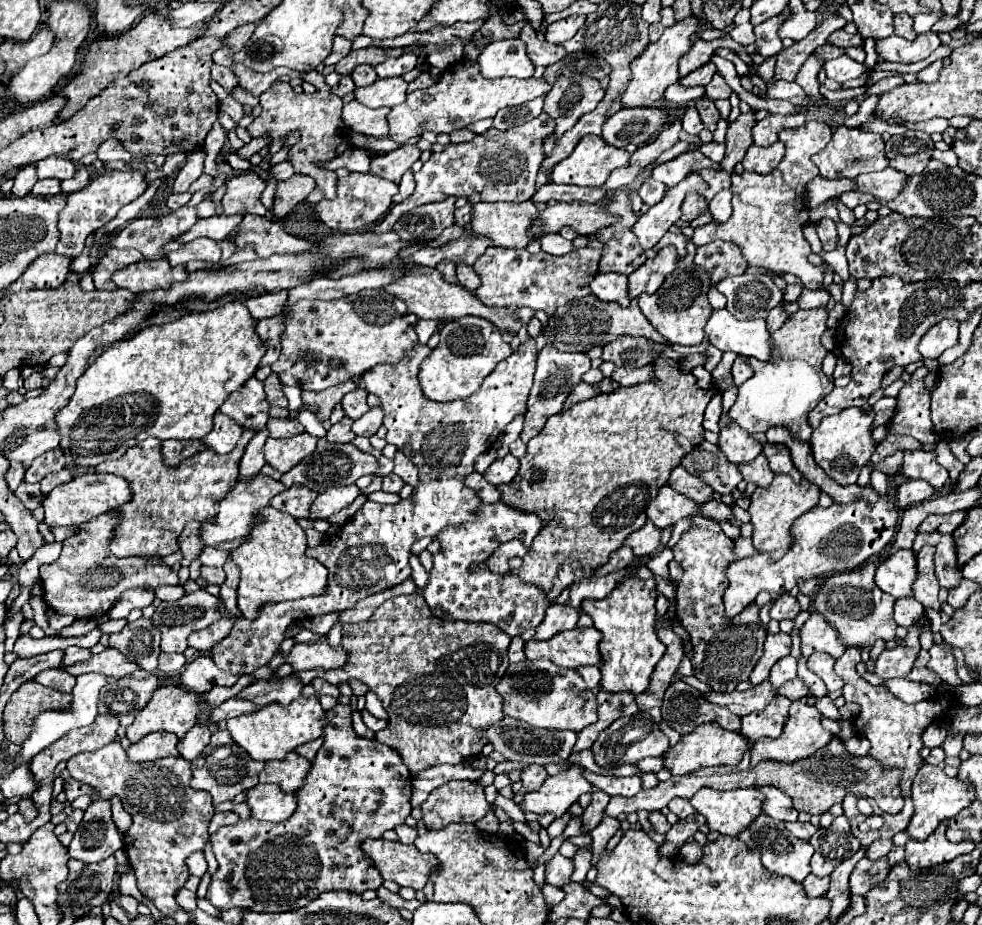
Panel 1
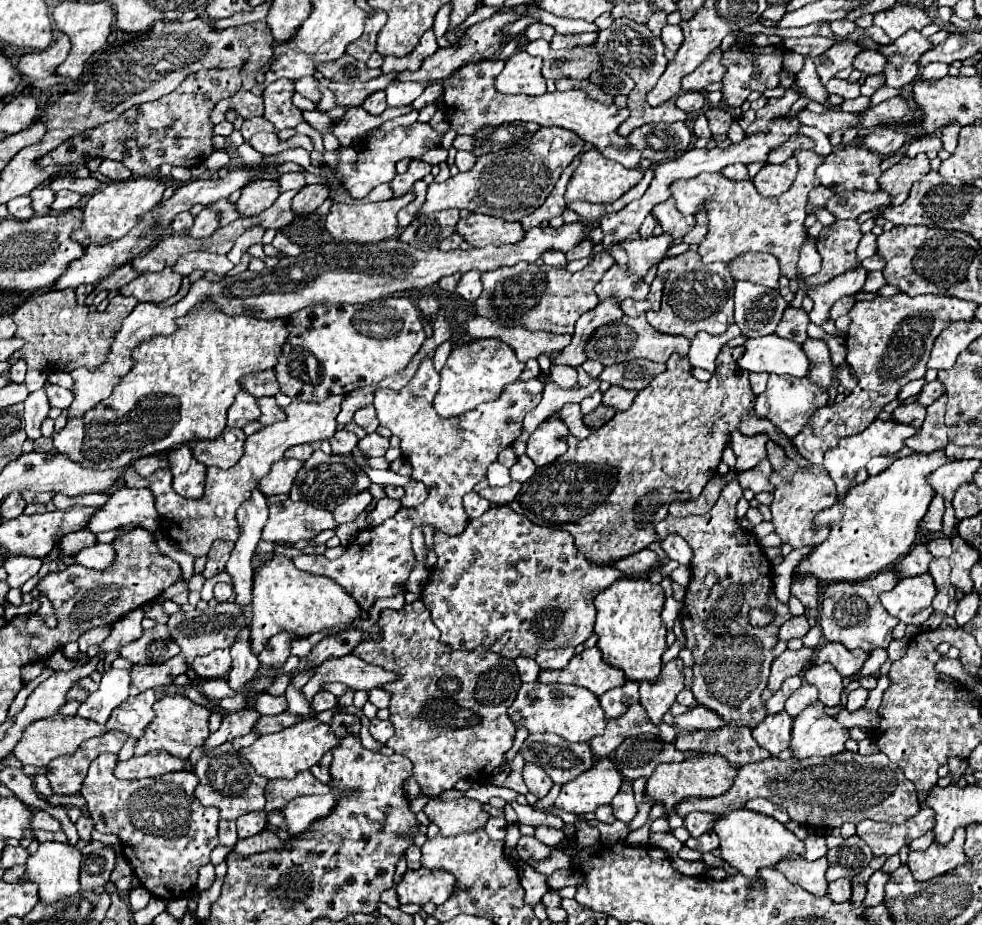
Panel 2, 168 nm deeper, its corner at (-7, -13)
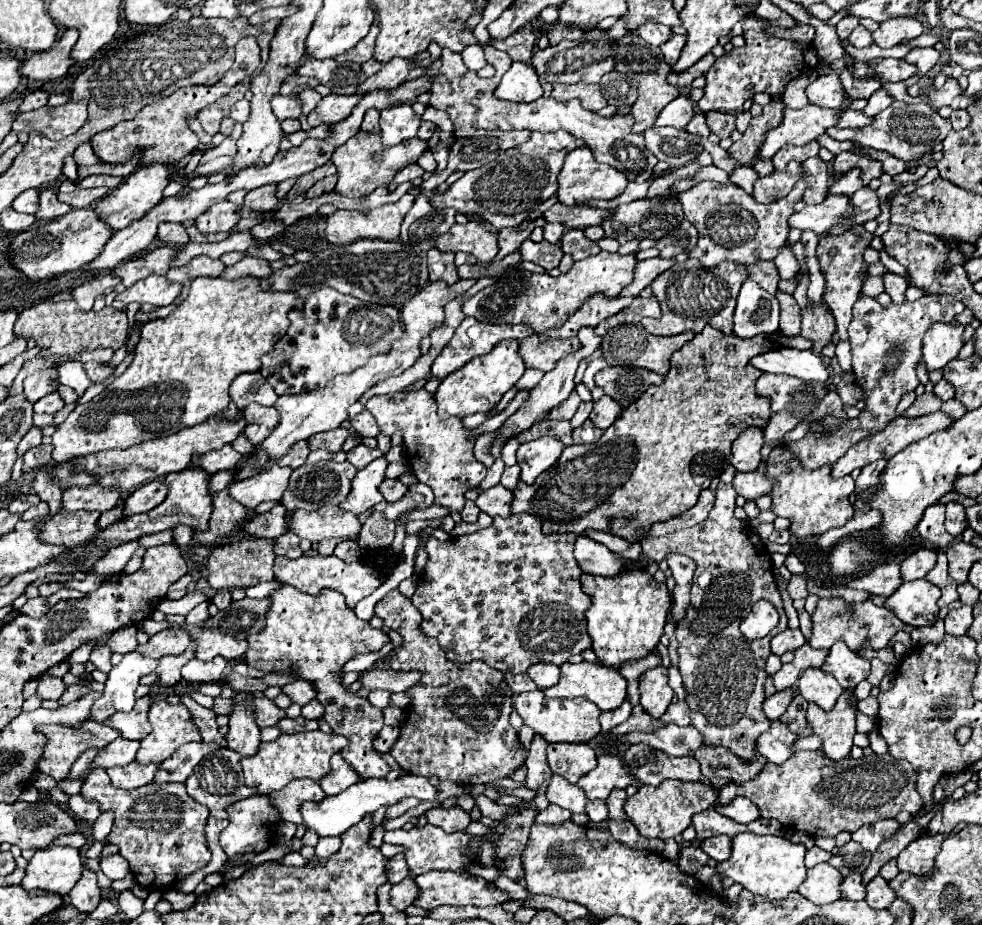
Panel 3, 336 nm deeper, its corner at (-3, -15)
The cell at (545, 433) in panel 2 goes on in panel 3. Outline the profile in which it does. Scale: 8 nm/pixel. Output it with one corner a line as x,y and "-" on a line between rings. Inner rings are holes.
550,436
522,444
518,448
518,464
522,468
520,480
532,484
540,472
548,470
560,458
562,450
564,444

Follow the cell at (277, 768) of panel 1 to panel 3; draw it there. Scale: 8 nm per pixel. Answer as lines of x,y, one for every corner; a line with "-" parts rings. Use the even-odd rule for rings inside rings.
296,778
290,784
286,784
278,792
268,794
270,804
280,812
282,820
300,824
300,804
302,802
320,802
326,798
326,794
318,788
318,782
308,778

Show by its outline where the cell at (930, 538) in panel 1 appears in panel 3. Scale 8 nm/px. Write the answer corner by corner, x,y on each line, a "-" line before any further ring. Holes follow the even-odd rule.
892,562
892,564
876,566
872,572
864,574
862,578
850,580
846,586
848,588
856,588
856,590
866,590
866,592
878,594
878,596
882,596
882,594
890,596
900,584
902,584
900,564

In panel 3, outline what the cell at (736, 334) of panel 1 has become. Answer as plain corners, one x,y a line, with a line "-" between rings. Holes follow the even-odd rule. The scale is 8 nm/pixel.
772,348
754,356
748,364
762,372
788,374
806,382
824,382
828,378
828,370
824,368
820,356
816,356
812,350

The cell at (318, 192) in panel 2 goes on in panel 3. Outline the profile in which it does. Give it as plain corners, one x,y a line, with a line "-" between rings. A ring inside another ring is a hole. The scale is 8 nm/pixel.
336,176
322,178
322,180
318,180
318,182
306,192
306,198
318,198
318,196
322,196
322,194
326,194
326,192
332,192
334,186
336,186

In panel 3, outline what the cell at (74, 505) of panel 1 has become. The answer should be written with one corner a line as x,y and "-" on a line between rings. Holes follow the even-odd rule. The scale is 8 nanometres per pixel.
160,480
148,482
148,484
136,488
124,500
124,512
122,512
122,516
132,516
132,514
138,514
138,512
148,512
156,504
160,504
164,500
164,496
166,496
164,482
160,482

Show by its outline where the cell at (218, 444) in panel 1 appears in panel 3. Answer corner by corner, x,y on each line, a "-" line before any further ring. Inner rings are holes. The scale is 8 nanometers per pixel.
224,444
220,450
212,450
200,456
192,456
192,466
204,468
208,474
216,474
220,470
228,470
236,466
242,460
242,454
238,454
232,444

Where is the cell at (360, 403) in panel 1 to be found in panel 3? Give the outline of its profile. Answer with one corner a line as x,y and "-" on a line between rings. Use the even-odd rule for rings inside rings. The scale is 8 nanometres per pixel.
364,408
358,416
354,416
352,420
350,420
350,424
352,424
352,428
358,432
358,434
362,434
362,436
378,436
378,426
376,426
376,420
374,420
374,416

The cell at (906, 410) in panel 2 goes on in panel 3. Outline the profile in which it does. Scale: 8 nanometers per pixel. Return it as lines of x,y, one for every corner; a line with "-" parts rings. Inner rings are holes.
924,392
922,396
918,396
914,400
914,404
902,414
902,416
908,416
908,418
918,418
918,416
926,416
926,414
932,414
932,412
938,412
940,410
940,398
932,396
932,392

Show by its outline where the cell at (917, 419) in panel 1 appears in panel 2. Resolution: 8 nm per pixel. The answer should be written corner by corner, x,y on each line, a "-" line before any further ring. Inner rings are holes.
934,380
934,382
928,382
924,388
922,388
922,392
918,394
918,402
920,404
932,404
932,402
936,402
940,396
944,396
946,394
946,390
944,390
944,384
940,382
940,380

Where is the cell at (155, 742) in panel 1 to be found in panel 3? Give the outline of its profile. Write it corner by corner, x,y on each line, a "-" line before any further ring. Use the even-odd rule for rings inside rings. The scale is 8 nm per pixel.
126,764
126,766
116,766
116,768
108,768
108,776
112,780
112,784
116,788
124,788
124,790
134,790
140,786
146,786
154,780
154,774
160,766
158,764

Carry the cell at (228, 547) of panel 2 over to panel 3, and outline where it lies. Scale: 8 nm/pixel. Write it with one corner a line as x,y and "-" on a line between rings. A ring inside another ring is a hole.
250,538
250,540
242,540
242,542
234,542
234,544
228,542
228,544
216,546
206,560
208,584
214,590
232,590
232,588
246,588
246,586
254,586
258,582
274,580
272,544
274,544
274,540

